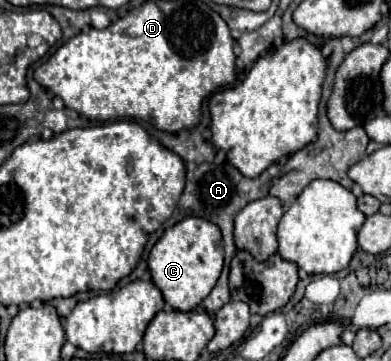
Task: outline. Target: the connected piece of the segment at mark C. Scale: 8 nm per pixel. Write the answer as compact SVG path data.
M184 218L182 222L168 228L162 238L154 244L148 256L148 268L152 272L152 282L162 290L164 300L174 310L194 310L214 288L224 264L222 234L216 224L204 218Z

